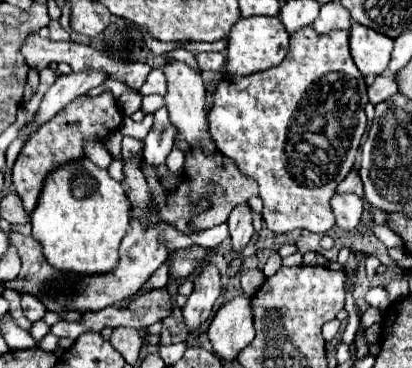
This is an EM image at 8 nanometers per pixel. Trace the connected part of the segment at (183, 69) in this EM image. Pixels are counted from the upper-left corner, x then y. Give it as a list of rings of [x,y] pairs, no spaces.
[[[166,61],[162,67],[166,79],[168,79],[168,93],[166,93],[166,107],[170,111],[170,121],[178,127],[178,131],[186,137],[190,145],[200,145],[206,155],[214,155],[214,141],[210,139],[210,133],[206,131],[206,115],[204,115],[204,83],[198,71],[194,71],[190,65],[182,61]]]

